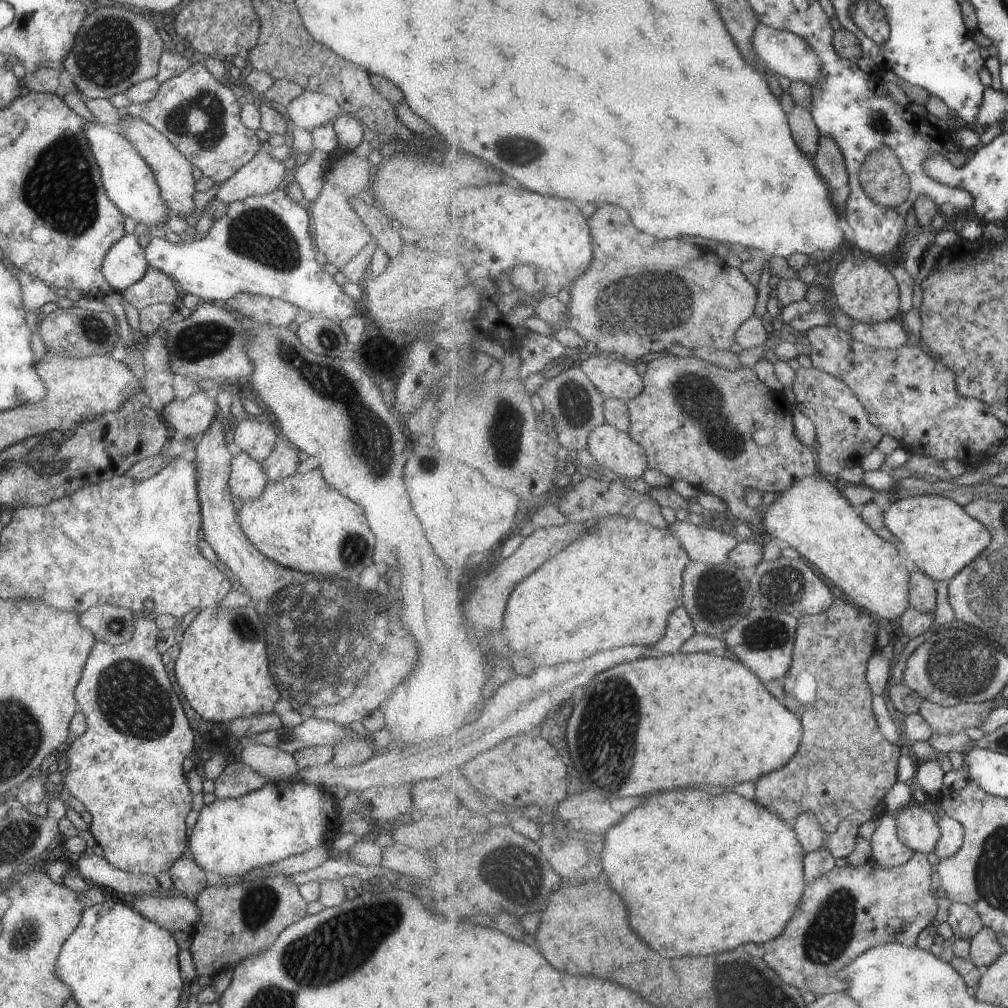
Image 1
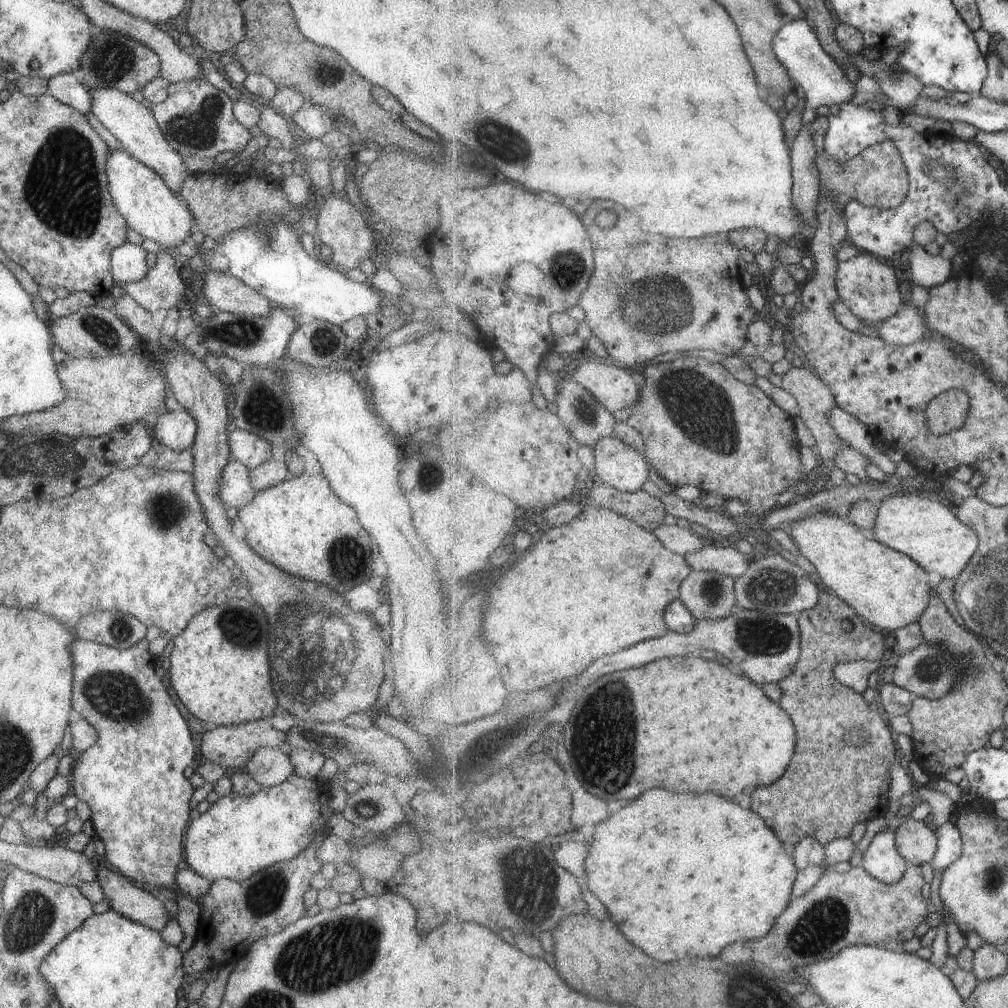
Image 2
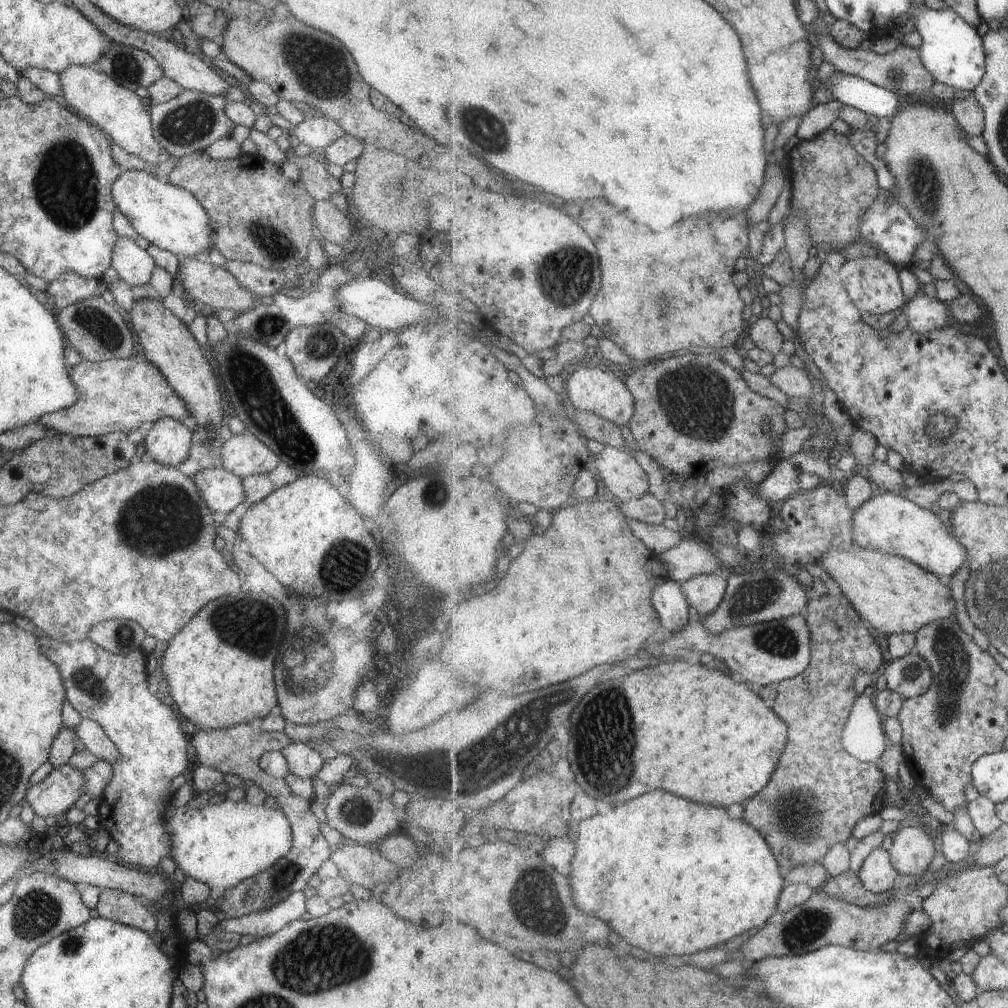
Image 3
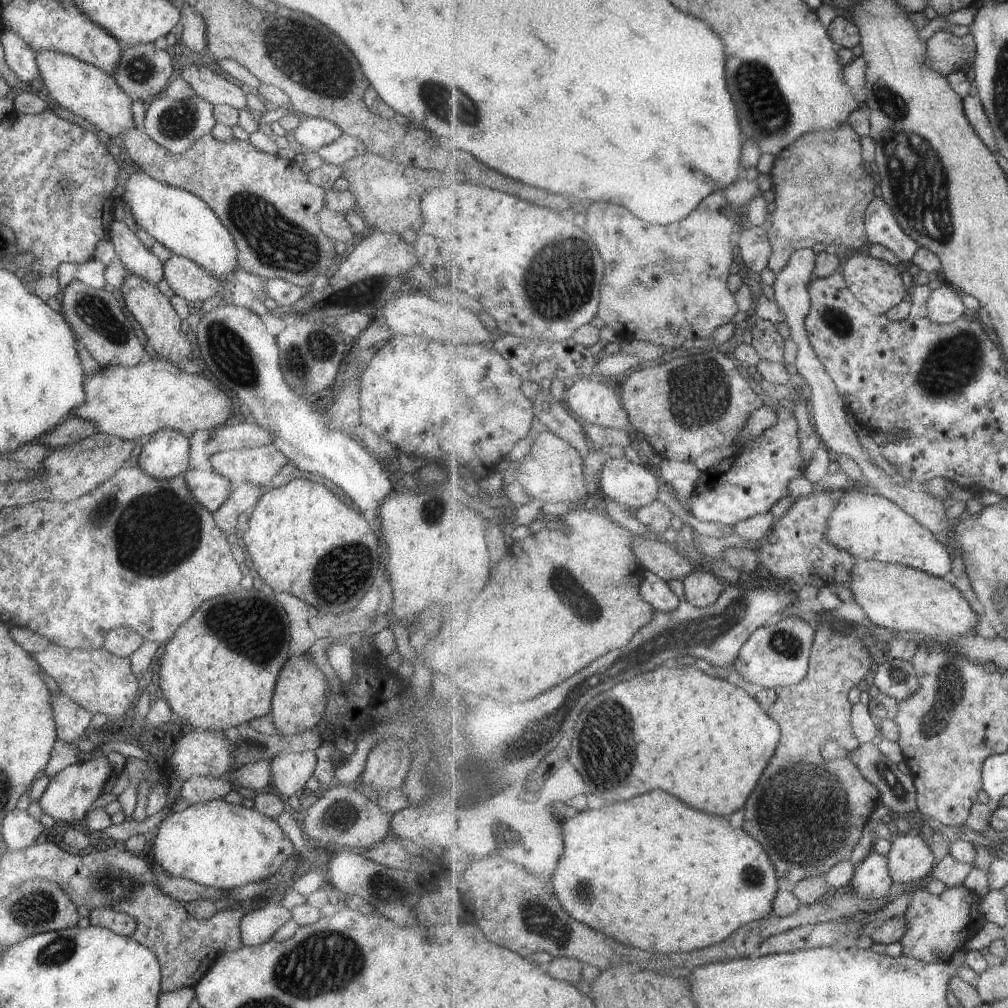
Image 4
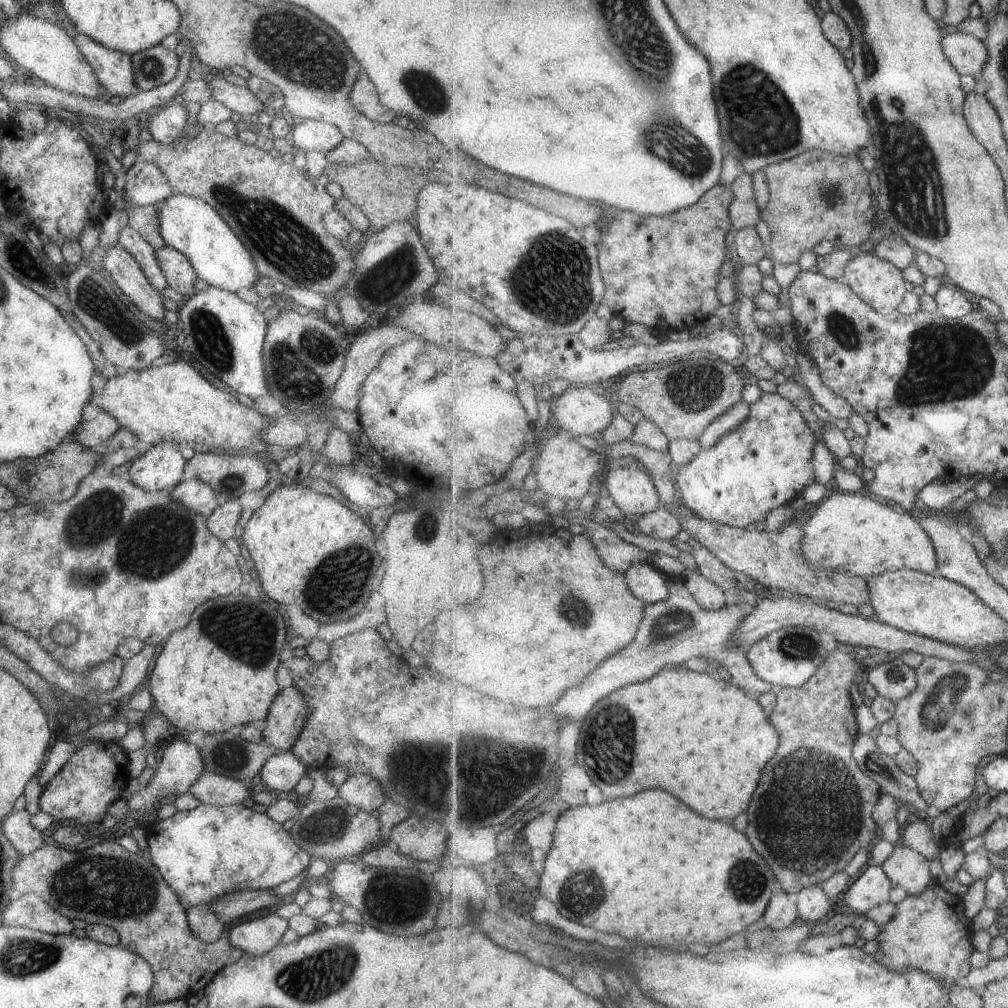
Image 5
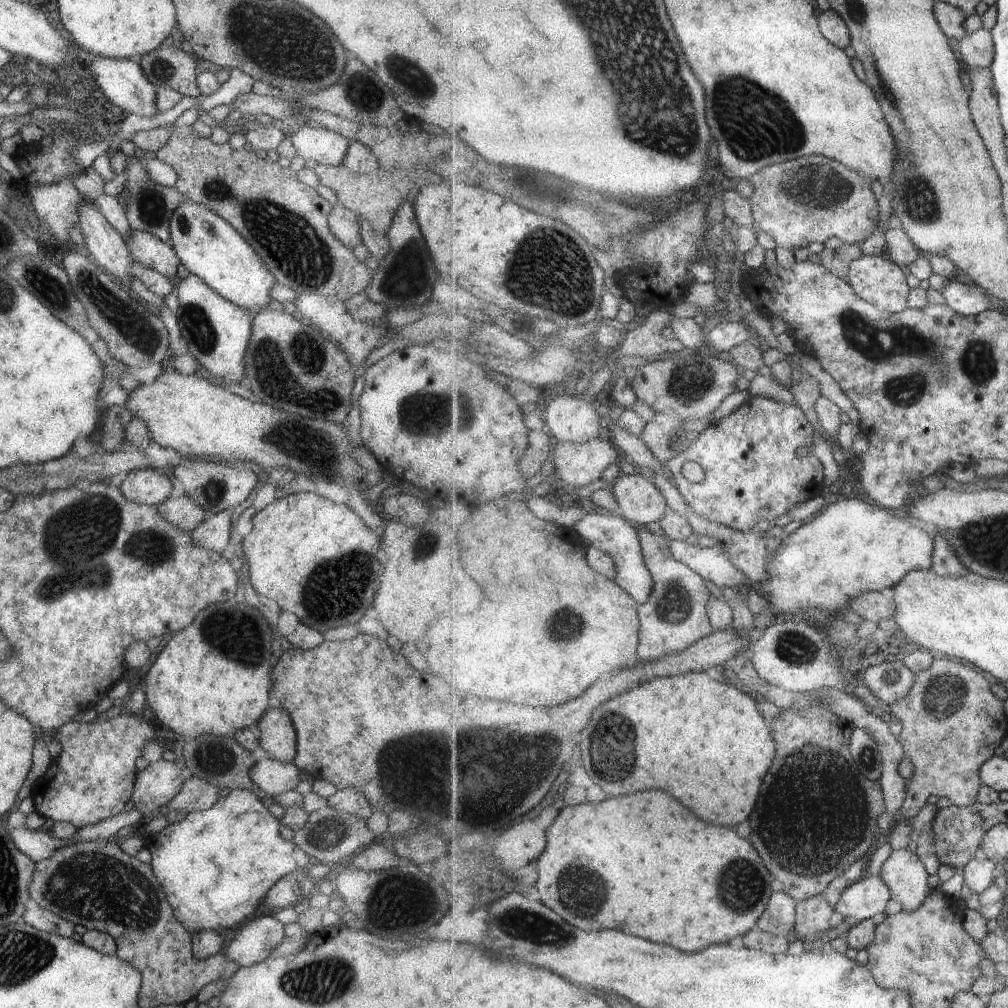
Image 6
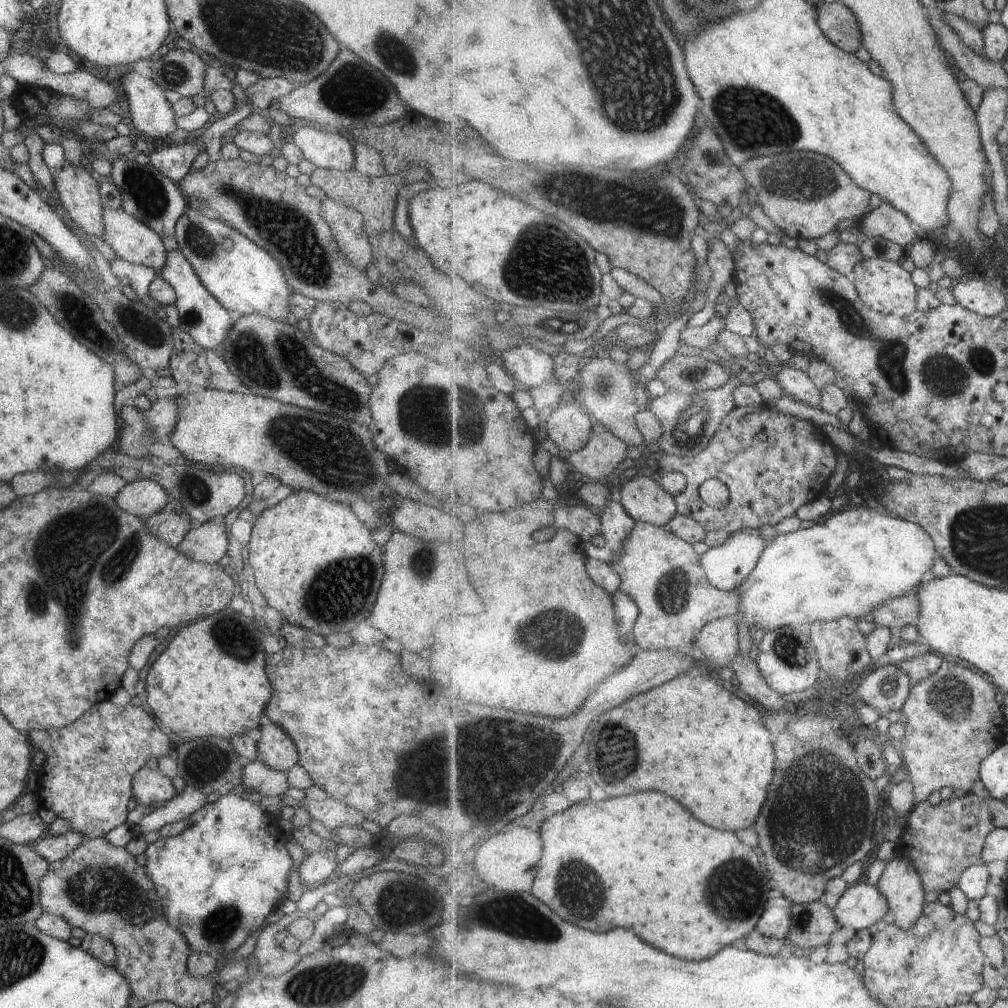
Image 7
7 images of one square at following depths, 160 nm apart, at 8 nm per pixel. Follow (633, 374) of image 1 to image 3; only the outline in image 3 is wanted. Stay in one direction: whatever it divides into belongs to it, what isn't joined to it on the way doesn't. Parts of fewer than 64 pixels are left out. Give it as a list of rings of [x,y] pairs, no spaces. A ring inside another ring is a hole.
[[[580,366],[568,379],[566,390],[568,398],[577,410],[595,413],[597,416],[610,420],[620,427],[627,426],[635,414],[634,396],[625,382],[613,375],[613,369],[597,367],[587,369]]]

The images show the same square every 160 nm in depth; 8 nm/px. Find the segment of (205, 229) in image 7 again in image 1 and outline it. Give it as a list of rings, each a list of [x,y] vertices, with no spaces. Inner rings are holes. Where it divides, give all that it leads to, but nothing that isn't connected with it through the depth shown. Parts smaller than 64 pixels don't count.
[[[86,121],[82,131],[99,167],[101,182],[108,199],[124,217],[133,219],[139,228],[163,227],[165,216],[170,215],[167,205],[160,199],[154,174],[147,163],[133,150],[131,143],[115,132],[112,126],[97,122]]]

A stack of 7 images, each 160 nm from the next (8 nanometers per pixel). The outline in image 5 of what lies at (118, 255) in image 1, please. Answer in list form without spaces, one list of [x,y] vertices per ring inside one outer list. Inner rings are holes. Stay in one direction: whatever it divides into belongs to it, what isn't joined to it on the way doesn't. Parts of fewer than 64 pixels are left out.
[[[128,224],[121,227],[117,244],[121,245],[137,261],[141,272],[158,293],[168,286],[162,270],[157,264],[155,249],[147,244],[135,229]]]

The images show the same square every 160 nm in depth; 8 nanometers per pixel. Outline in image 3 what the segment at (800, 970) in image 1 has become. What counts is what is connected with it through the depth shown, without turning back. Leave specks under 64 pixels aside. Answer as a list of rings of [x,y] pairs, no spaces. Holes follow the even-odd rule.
[[[805,863],[785,872],[787,884],[804,884],[815,890],[813,896],[802,905],[783,913],[780,922],[765,924],[741,948],[741,954],[753,963],[770,957],[807,954],[827,945],[843,945],[862,951],[879,950],[885,942],[895,940],[904,932],[906,918],[913,912],[905,902],[905,896],[919,888],[918,877],[901,876],[894,896],[885,904],[873,909],[857,906],[824,891],[829,879],[823,863]]]

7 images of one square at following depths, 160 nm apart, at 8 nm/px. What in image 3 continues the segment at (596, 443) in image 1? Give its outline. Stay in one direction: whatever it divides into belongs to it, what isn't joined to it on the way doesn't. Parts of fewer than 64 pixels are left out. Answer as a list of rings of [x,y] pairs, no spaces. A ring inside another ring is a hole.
[[[605,446],[599,454],[593,456],[593,462],[595,463],[598,477],[602,479],[608,490],[613,494],[615,501],[625,502],[640,499],[650,492],[648,474],[643,470],[642,464],[639,464],[639,461],[626,448]]]

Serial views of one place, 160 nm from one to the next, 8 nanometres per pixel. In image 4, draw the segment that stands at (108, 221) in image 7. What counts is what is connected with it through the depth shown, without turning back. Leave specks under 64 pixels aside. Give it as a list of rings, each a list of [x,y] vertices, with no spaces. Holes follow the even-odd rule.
[[[171,255],[162,264],[163,278],[179,298],[191,300],[197,306],[218,291],[227,296],[227,286],[181,255]]]

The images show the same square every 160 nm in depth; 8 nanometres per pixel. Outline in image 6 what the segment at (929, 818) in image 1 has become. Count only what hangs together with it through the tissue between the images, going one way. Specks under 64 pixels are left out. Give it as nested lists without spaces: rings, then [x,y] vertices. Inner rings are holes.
[[[909,849],[894,850],[880,874],[894,890],[892,900],[900,902],[902,910],[909,914],[921,907],[931,893],[929,875],[918,854]]]

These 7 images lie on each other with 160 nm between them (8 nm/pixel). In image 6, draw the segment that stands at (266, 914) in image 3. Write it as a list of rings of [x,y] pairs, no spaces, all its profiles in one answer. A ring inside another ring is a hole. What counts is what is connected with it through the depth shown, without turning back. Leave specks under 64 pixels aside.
[[[258,914],[255,917],[241,923],[232,932],[233,940],[225,948],[224,958],[234,962],[238,968],[253,966],[270,955],[272,949],[279,944],[284,936],[283,927],[273,916]]]

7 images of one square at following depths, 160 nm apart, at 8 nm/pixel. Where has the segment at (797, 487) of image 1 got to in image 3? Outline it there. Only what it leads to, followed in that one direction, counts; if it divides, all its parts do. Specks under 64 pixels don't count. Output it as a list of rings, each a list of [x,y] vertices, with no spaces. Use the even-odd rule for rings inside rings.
[[[854,544],[849,550],[831,549],[824,554],[820,562],[820,566],[838,583],[843,594],[854,604],[857,612],[887,636],[893,633],[916,633],[927,625],[953,619],[957,614],[955,600],[951,596],[949,586],[941,584],[935,573],[921,568],[905,557],[898,557],[891,553],[883,554],[881,551],[864,549]]]

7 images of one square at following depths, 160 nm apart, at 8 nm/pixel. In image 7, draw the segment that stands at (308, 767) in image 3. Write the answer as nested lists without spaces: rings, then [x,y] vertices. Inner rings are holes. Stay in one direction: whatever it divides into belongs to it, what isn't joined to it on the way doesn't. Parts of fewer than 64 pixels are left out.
[[[256,759],[248,762],[243,761],[241,772],[242,782],[240,790],[255,798],[261,796],[282,796],[282,792],[289,787],[286,781],[286,773],[269,768],[266,764]]]

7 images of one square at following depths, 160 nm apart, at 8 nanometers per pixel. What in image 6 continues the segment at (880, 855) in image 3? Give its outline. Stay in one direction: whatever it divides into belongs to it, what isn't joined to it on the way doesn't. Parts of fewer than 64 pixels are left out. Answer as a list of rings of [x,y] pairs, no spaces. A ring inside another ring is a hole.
[[[871,875],[869,878],[853,882],[845,890],[837,906],[834,906],[837,919],[854,918],[856,924],[859,924],[877,914],[883,914],[893,893],[894,890],[887,886],[880,875]]]

